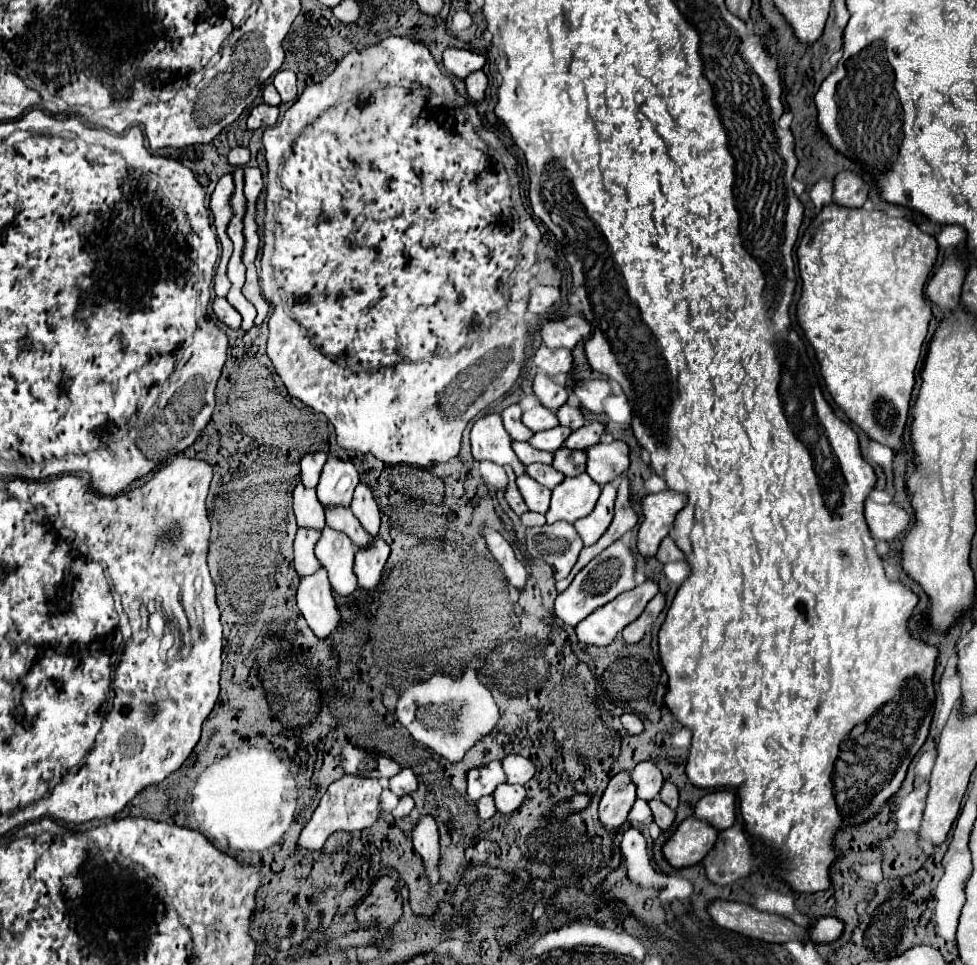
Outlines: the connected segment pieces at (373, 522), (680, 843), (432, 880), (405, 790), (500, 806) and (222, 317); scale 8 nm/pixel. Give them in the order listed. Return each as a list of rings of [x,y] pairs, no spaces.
[[[359,482],[353,494],[353,502],[351,502],[351,510],[353,514],[359,518],[361,526],[371,534],[377,536],[379,532],[379,524],[381,524],[381,516],[379,516],[379,508],[377,502],[373,498],[373,492],[367,484]]]
[[[687,818],[663,846],[667,862],[675,868],[699,864],[717,842],[719,830],[705,820]]]
[[[423,816],[417,826],[413,828],[413,846],[421,854],[425,868],[427,868],[427,880],[429,886],[435,886],[439,882],[439,834],[437,824],[431,816]]]
[[[403,768],[397,776],[389,778],[389,790],[393,794],[397,794],[399,798],[411,794],[413,790],[417,790],[417,778],[415,778],[413,770],[411,768]]]
[[[501,784],[495,794],[495,804],[497,804],[497,810],[499,812],[505,812],[505,814],[511,814],[511,812],[517,812],[523,802],[525,802],[525,788],[519,786],[519,784]]]
[[[215,298],[213,312],[221,324],[229,328],[241,328],[241,314],[225,298]]]

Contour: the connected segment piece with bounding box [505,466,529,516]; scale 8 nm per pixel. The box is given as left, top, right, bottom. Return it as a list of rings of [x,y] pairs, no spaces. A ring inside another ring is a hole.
[[[507,466],[507,476],[509,476],[509,486],[507,486],[507,490],[505,490],[505,498],[507,498],[509,506],[513,508],[513,512],[521,516],[521,514],[529,512],[529,508],[527,508],[527,504],[525,504],[521,492],[517,490],[517,484],[515,484],[515,478],[517,478],[517,476],[513,474],[513,468],[511,468],[511,466]]]

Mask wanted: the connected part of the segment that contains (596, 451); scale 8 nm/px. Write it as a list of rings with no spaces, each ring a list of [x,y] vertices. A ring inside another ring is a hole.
[[[621,440],[611,444],[595,444],[587,452],[587,474],[599,484],[605,486],[629,468],[629,446]]]

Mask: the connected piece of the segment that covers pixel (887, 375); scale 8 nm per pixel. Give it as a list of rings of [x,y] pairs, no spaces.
[[[827,204],[805,230],[797,248],[803,292],[797,306],[797,320],[815,348],[825,386],[833,402],[871,440],[903,452],[903,432],[909,416],[909,402],[915,386],[915,368],[931,320],[931,302],[925,298],[925,284],[937,260],[935,236],[919,230],[907,218],[891,218],[881,210],[845,208]]]

